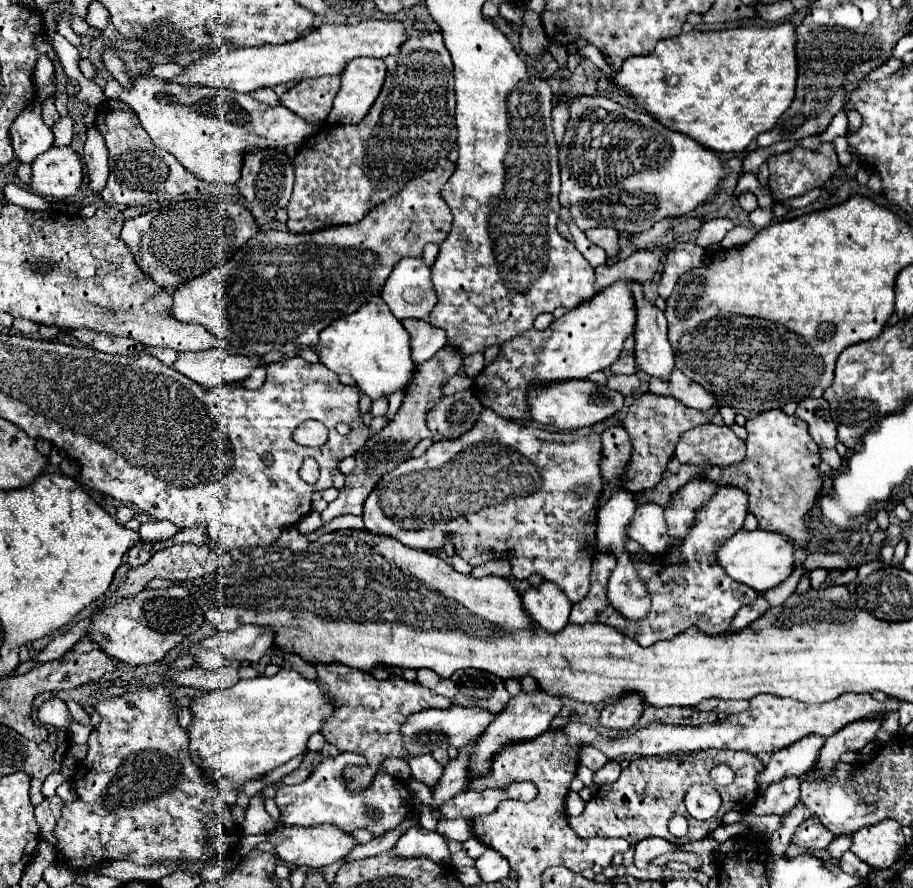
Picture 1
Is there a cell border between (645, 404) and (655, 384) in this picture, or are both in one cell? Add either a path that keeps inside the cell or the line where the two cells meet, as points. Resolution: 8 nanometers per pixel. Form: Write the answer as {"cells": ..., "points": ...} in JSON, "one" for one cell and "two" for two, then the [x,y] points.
{"cells":"two","points":[[649,392],[656,395],[673,397],[684,403],[686,407],[698,409],[698,411],[709,411],[711,408],[716,407]]}

